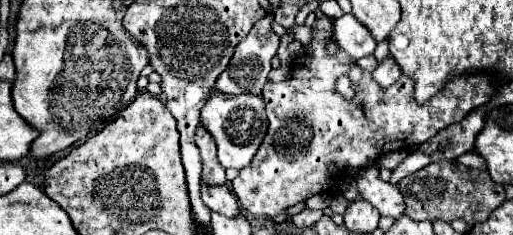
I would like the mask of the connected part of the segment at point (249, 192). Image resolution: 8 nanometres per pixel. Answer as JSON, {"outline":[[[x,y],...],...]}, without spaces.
{"outline":[[[329,17],[315,21],[313,41],[305,47],[305,53],[295,59],[291,77],[283,83],[267,81],[263,87],[269,131],[251,165],[241,169],[231,183],[241,209],[253,215],[275,217],[311,195],[335,191],[339,179],[329,179],[327,169],[331,165],[337,165],[341,171],[345,167],[367,167],[387,151],[421,145],[435,137],[437,131],[463,121],[467,113],[487,103],[497,87],[491,87],[493,81],[487,79],[487,75],[455,77],[443,93],[437,93],[425,105],[417,105],[409,77],[401,75],[395,85],[381,89],[371,75],[365,75],[361,87],[355,89],[355,99],[347,101],[335,91],[335,79],[347,75],[353,61],[343,51],[333,57],[327,55],[325,37],[333,37]]]}

